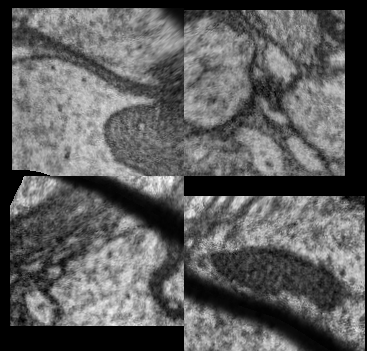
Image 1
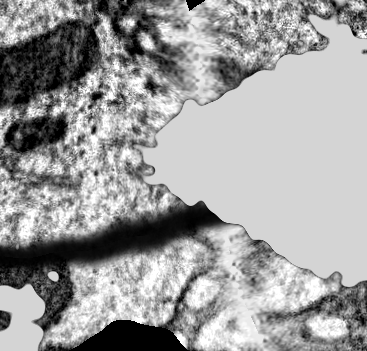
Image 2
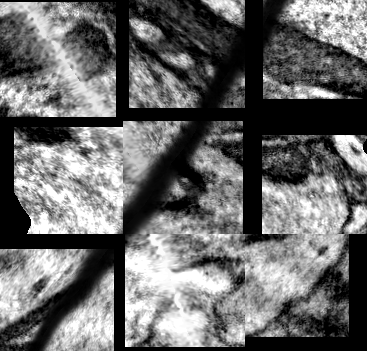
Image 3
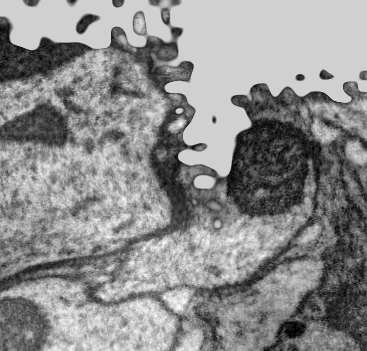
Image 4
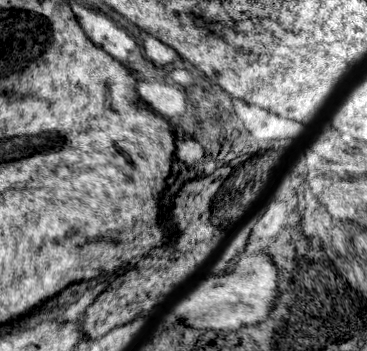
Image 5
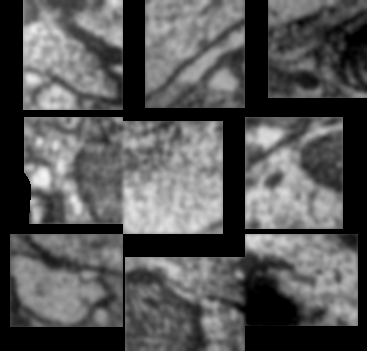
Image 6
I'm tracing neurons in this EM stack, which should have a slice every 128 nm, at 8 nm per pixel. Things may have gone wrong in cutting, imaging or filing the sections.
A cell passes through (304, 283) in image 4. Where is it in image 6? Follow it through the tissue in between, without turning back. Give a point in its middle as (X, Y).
(53, 292)

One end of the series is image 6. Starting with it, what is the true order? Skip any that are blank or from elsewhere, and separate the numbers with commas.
6, 5, 4, 3, 2, 1

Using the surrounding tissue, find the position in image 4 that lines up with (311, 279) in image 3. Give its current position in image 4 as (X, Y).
(341, 293)

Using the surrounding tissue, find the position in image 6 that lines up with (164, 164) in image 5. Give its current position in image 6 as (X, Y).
(235, 284)

